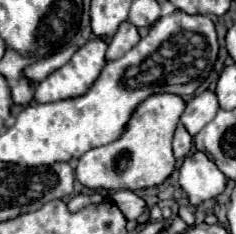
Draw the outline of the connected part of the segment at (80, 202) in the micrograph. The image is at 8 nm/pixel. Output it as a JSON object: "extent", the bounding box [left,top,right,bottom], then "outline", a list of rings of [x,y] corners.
{"extent":[67,194,103,212],"outline":[[[79,194],[79,196],[71,196],[67,200],[67,208],[69,208],[69,212],[79,212],[81,208],[85,208],[89,204],[95,204],[95,202],[101,202],[101,200],[103,200],[101,194],[91,194],[91,196]]]}

